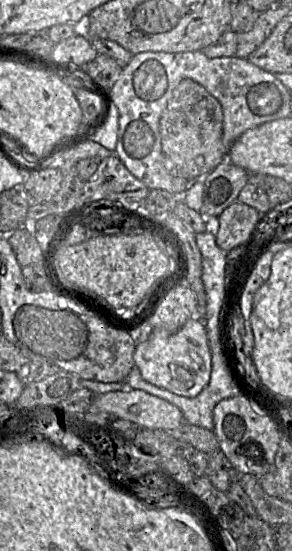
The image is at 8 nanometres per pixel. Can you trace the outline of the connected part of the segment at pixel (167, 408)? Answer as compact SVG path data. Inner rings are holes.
M120 390L96 395L88 412L108 412L118 418L134 422L143 428L163 431L174 431L185 423L183 413L177 406L143 390Z

